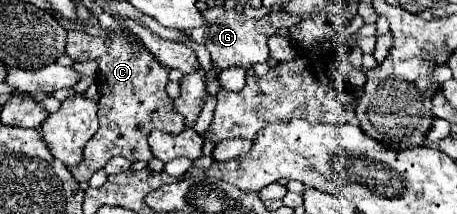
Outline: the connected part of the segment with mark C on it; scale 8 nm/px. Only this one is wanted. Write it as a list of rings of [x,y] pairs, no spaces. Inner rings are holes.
[[[70,30],[66,54],[76,62],[98,62],[96,84],[100,88],[100,94],[104,94],[104,108],[98,110],[100,128],[86,144],[84,160],[78,166],[70,168],[76,182],[88,182],[90,176],[96,170],[102,170],[106,162],[114,156],[124,156],[130,162],[150,162],[152,152],[148,146],[148,134],[154,128],[166,130],[170,134],[180,134],[186,128],[182,114],[174,112],[172,98],[164,90],[170,70],[160,66],[160,62],[156,62],[156,58],[152,58],[148,50],[144,50],[144,46],[130,44],[124,36],[102,40],[86,32]]]

